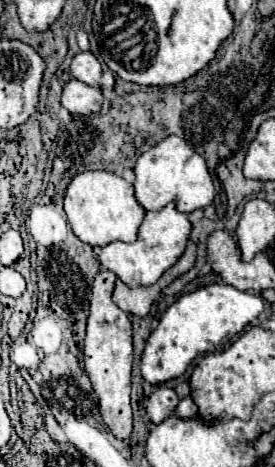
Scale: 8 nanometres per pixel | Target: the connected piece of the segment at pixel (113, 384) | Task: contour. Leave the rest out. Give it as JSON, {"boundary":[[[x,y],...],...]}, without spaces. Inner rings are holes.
{"boundary":[[[100,270],[92,284],[88,328],[84,340],[84,368],[98,396],[98,406],[104,424],[110,432],[126,440],[132,434],[132,408],[130,408],[130,374],[132,374],[132,324],[126,312],[112,302],[116,274]]]}

